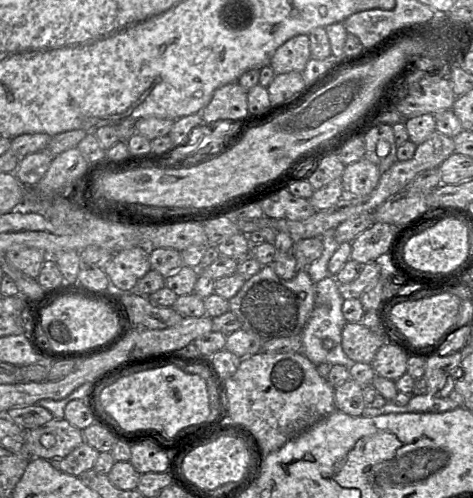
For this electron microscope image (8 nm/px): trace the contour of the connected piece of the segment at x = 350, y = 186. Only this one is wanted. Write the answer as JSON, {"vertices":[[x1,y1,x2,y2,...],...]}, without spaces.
{"vertices":[[363,158,345,166,341,176,343,189,349,196,366,196,371,193,380,180,379,167]]}

